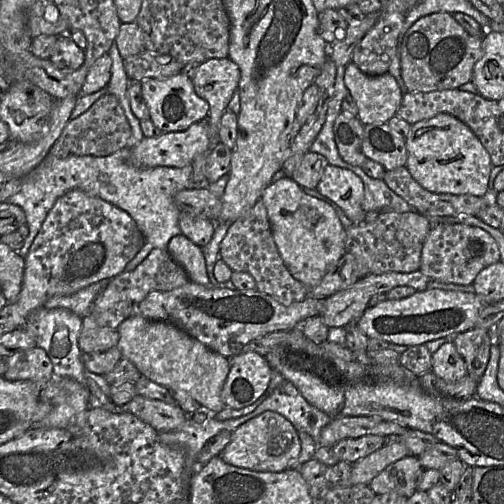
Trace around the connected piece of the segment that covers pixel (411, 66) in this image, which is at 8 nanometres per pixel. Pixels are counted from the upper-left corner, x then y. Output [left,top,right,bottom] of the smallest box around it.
[401,13,483,92]

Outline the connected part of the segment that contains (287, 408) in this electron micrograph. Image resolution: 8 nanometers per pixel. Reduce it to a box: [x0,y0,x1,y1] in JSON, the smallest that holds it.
[251,379,332,442]

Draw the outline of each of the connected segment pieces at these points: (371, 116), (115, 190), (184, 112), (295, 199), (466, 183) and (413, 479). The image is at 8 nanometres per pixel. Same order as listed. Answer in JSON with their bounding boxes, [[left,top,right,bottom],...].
[[344,63,403,125],[7,43,194,271],[141,73,209,132],[260,177,346,290],[405,113,493,197],[368,455,423,499]]

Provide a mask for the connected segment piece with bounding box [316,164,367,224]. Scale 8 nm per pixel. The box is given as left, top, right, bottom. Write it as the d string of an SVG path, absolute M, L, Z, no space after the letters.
M329 164L325 168L322 179L318 183L316 190L336 203L354 224L365 222L367 212L362 208L364 184L361 178L352 171Z

